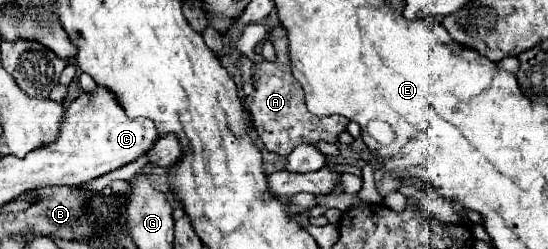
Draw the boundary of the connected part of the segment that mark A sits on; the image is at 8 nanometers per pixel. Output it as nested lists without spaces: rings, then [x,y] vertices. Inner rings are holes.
[[[273,27],[269,31],[269,39],[275,45],[277,61],[275,63],[257,63],[253,67],[253,85],[255,93],[245,99],[245,109],[251,115],[251,123],[263,141],[265,149],[287,157],[297,145],[301,143],[315,143],[315,141],[329,141],[337,143],[339,133],[347,131],[349,121],[341,115],[331,117],[317,117],[311,115],[303,101],[303,87],[297,83],[297,79],[291,73],[291,61],[289,61],[289,45],[287,45],[287,31],[285,27]]]

